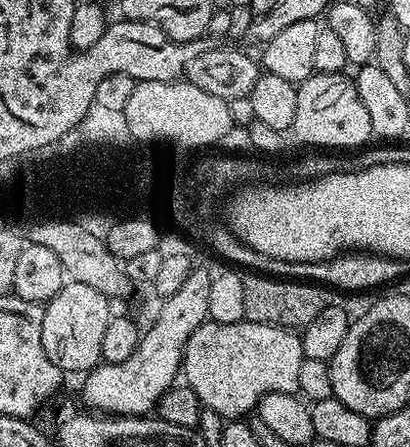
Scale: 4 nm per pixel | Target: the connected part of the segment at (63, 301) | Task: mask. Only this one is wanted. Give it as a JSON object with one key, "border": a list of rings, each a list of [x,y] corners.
{"border":[[[65,281],[64,287],[44,306],[42,316],[42,348],[61,372],[77,376],[101,365],[102,336],[110,317],[110,299],[86,284]]]}

